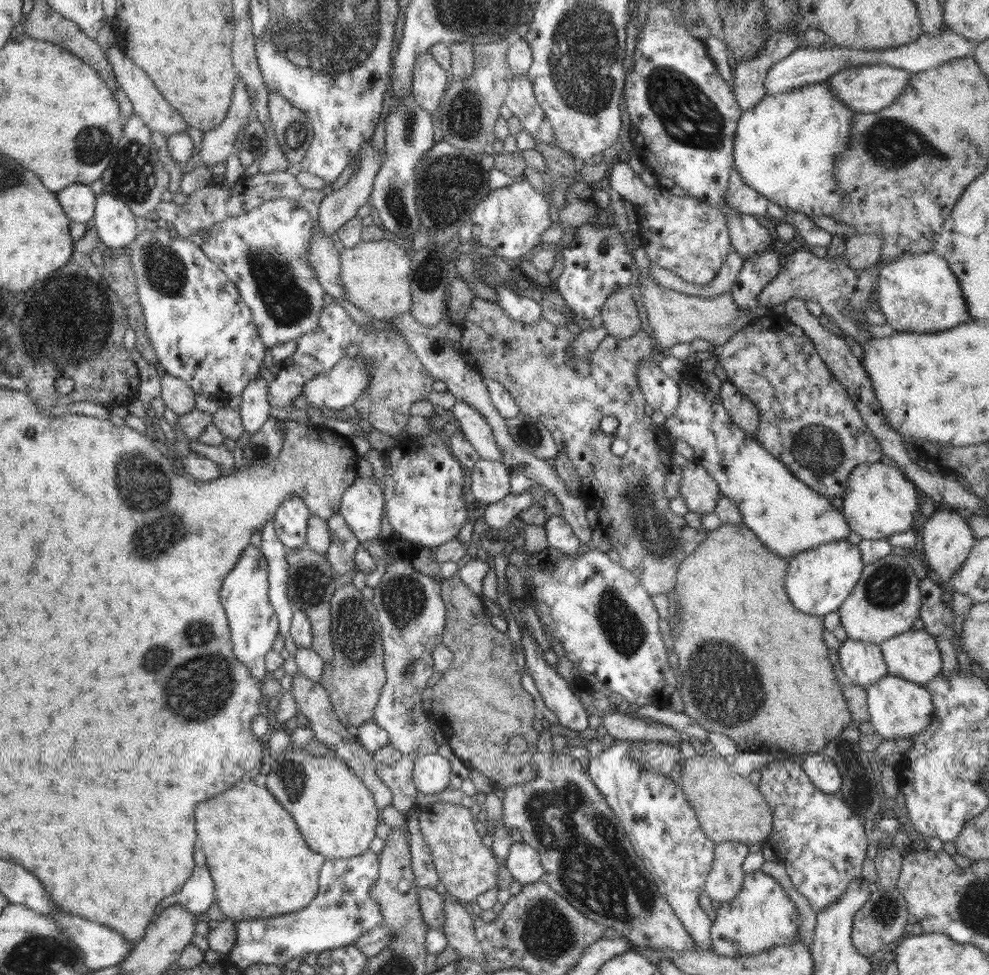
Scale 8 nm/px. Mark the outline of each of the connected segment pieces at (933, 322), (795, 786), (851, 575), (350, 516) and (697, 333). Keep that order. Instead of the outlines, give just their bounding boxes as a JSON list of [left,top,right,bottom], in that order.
[[878,251,972,333],[757,758,868,913],[785,540,865,617],[339,475,385,546],[631,245,772,354]]

